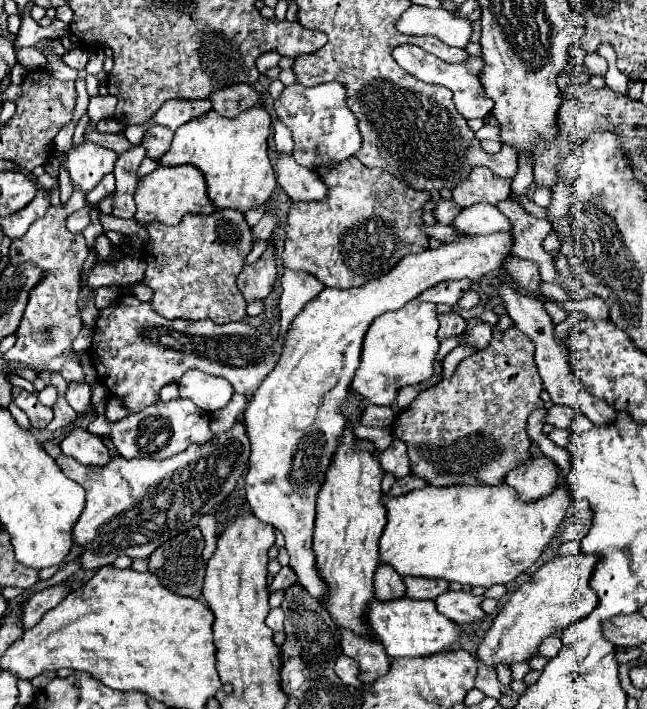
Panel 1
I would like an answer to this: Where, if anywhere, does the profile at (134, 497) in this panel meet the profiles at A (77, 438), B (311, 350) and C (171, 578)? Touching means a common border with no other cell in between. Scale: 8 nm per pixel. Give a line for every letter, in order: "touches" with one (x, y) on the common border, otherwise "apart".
A: touches (86, 465)
B: touches (249, 443)
C: touches (170, 539)

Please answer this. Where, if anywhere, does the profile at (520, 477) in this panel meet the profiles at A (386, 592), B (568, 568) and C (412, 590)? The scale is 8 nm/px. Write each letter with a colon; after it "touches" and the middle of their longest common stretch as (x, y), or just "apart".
A: apart
B: apart
C: apart

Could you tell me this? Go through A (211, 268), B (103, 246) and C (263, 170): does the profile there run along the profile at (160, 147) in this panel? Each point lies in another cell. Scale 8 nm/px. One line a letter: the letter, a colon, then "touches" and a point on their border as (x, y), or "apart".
A: apart
B: apart
C: touches (169, 147)

